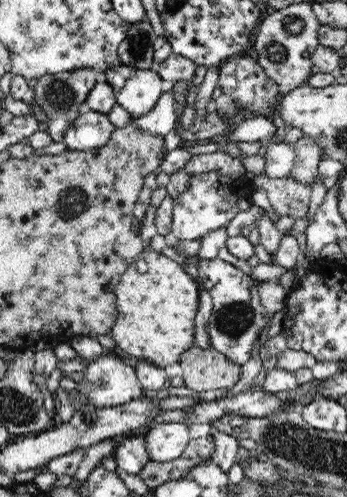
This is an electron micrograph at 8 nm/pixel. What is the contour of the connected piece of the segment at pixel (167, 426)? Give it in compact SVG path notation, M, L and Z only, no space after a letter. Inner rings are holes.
M160 422L154 425L145 434L150 458L162 462L178 458L192 440L189 427L185 422Z

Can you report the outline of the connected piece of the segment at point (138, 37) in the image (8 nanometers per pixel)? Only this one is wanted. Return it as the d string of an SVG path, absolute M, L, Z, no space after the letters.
M146 18L142 24L129 24L126 36L118 46L119 63L136 69L157 68L152 57L152 45L146 46Z

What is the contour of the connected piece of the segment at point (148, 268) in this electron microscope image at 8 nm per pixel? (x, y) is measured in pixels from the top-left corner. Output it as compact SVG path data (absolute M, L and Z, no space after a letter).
M149 249L132 262L115 288L117 314L108 334L116 347L164 368L178 362L180 354L193 346L198 279L184 269L172 254Z

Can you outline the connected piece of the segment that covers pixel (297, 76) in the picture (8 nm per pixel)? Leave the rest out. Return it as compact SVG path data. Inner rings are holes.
M296 2L296 4L290 4L286 8L276 9L258 25L250 47L256 51L256 56L258 56L256 58L257 64L273 82L276 82L280 96L306 84L307 79L312 75L312 67L315 66L312 61L312 54L314 54L314 50L319 45L318 33L316 33L318 24L319 20L313 11L313 5L308 2Z

